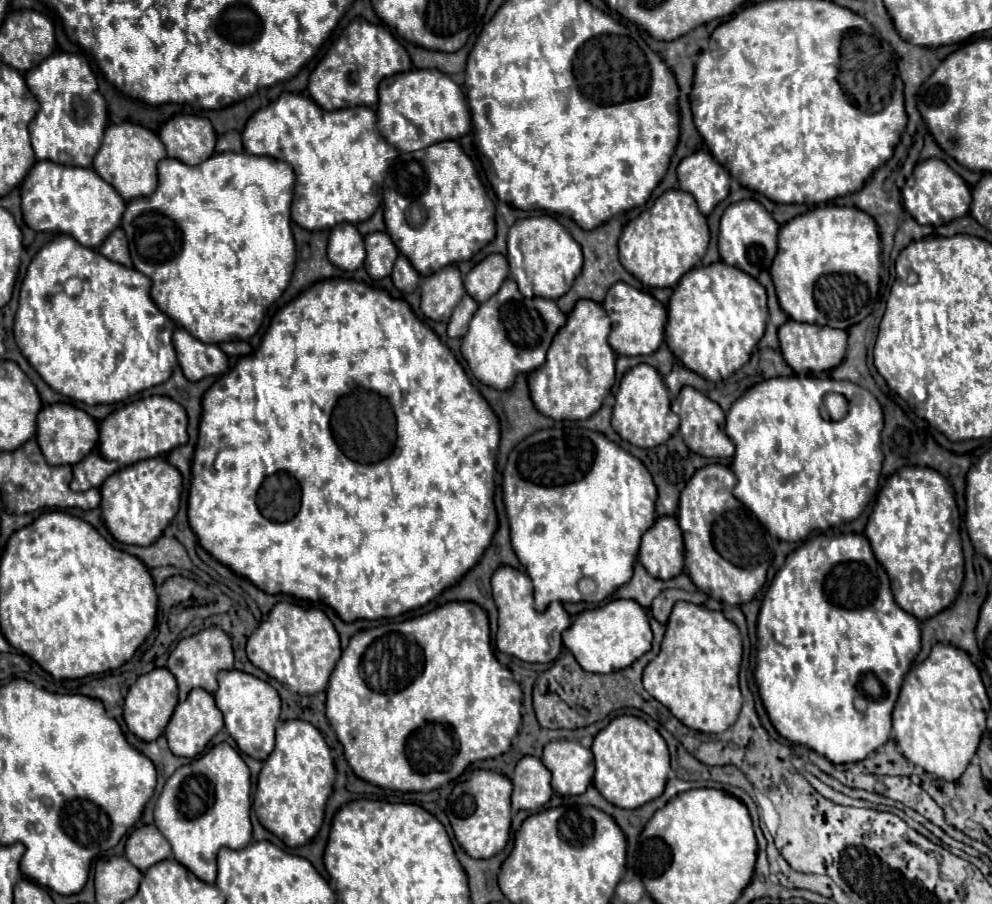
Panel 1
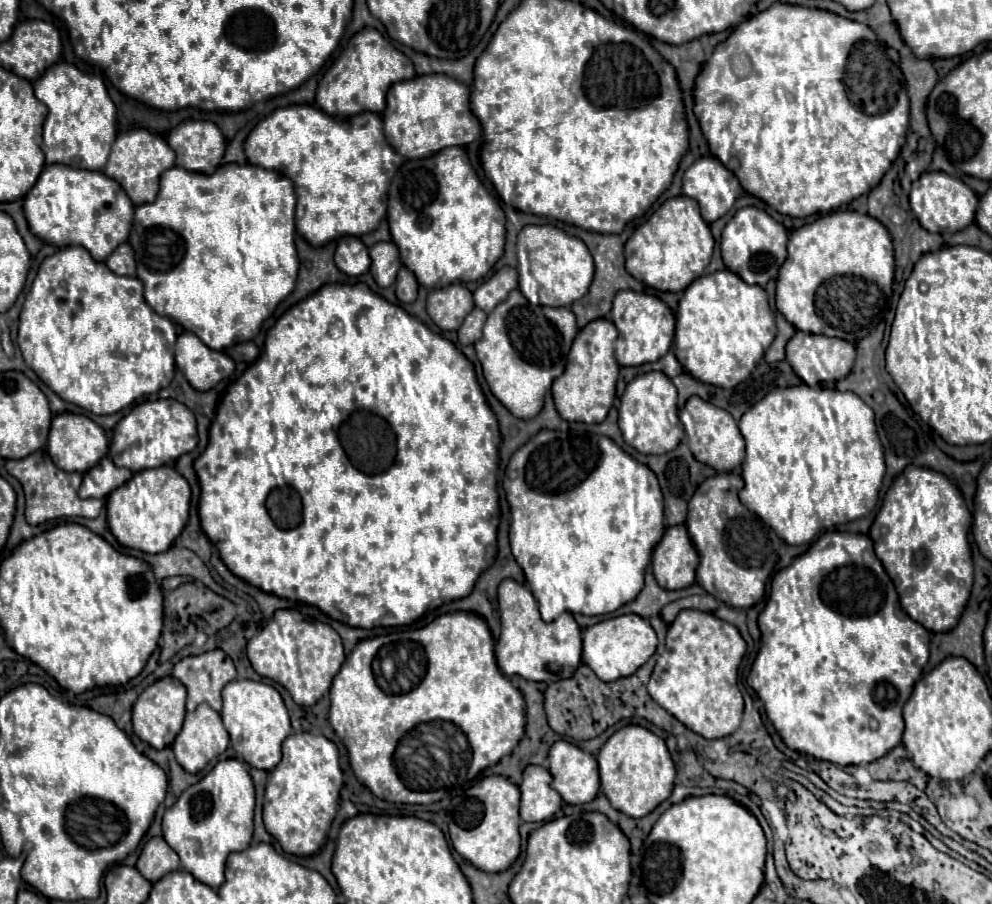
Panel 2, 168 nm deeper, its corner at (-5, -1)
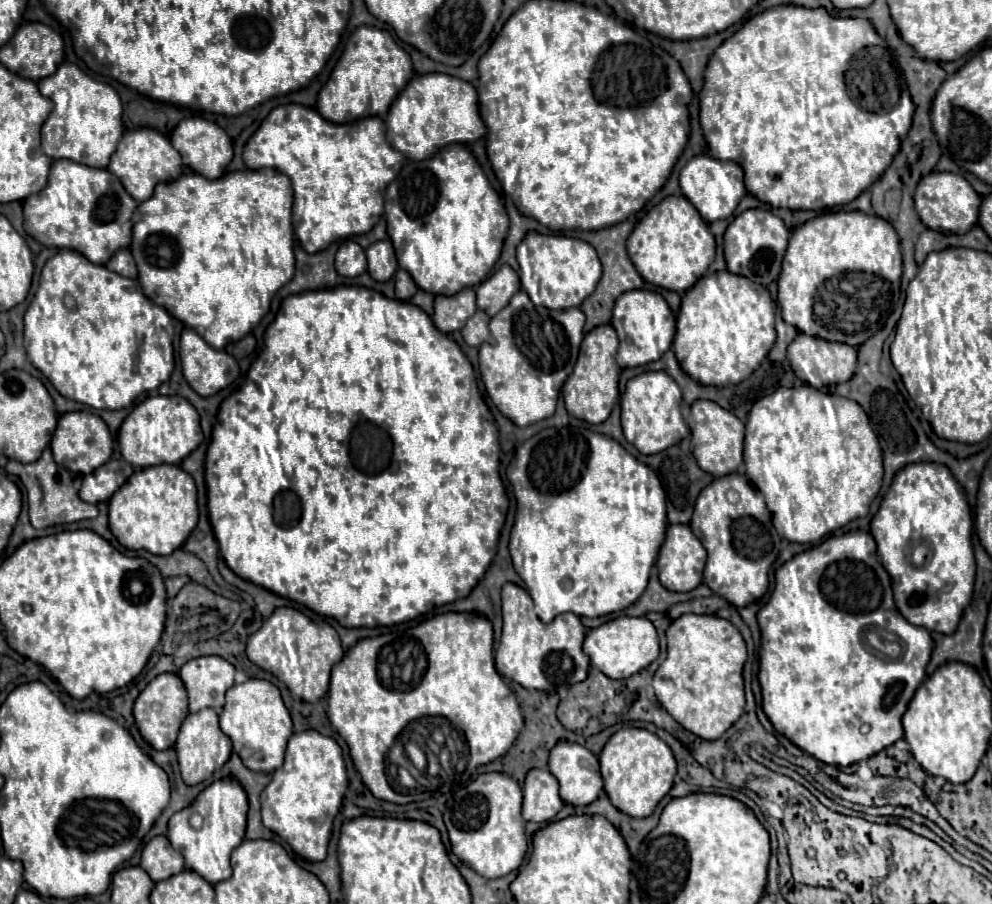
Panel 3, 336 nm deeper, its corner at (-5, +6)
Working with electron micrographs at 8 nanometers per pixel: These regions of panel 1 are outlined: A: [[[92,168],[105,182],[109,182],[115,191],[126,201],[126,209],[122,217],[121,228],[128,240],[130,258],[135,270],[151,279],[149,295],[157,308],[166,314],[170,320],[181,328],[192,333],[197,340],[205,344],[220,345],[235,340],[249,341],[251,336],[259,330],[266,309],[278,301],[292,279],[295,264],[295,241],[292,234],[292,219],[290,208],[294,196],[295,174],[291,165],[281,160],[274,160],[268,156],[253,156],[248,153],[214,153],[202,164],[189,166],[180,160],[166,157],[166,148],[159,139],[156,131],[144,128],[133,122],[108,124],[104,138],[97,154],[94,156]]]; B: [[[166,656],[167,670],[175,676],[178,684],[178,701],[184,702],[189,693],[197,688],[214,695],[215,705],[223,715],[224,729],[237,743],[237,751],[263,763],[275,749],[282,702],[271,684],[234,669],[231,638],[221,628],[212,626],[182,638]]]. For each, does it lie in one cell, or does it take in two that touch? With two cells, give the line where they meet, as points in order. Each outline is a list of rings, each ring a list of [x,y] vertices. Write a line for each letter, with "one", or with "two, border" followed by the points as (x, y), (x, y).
A: two, border (166, 157), (161, 159), (156, 165), (157, 185), (152, 192), (126, 202)
B: two, border (233, 669), (222, 670), (216, 675), (217, 689), (214, 694)

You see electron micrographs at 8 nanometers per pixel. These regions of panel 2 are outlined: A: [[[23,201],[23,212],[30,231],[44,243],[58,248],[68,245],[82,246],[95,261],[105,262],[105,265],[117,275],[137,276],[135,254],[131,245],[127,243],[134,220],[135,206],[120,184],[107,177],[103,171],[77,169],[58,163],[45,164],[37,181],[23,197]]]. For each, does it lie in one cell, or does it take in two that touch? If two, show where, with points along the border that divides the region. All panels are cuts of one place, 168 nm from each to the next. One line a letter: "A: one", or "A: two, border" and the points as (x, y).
A: two, border (126, 242), (123, 241), (105, 261)

